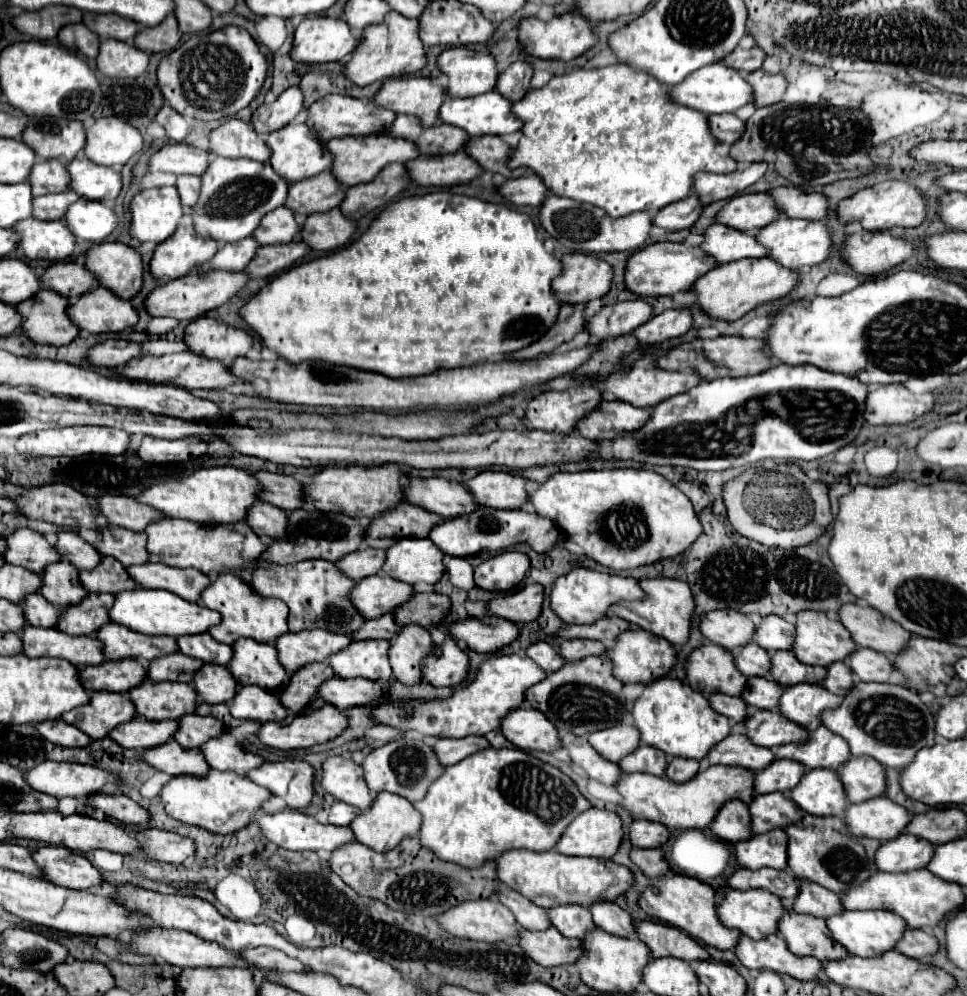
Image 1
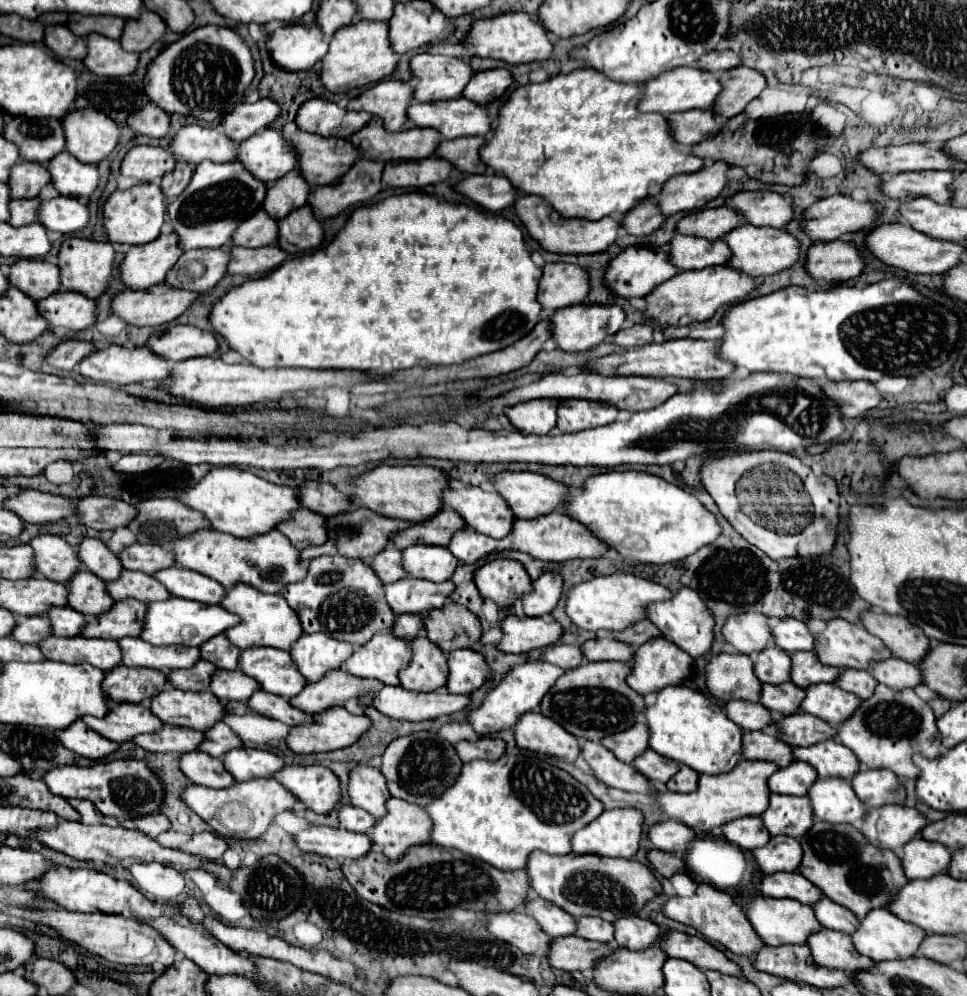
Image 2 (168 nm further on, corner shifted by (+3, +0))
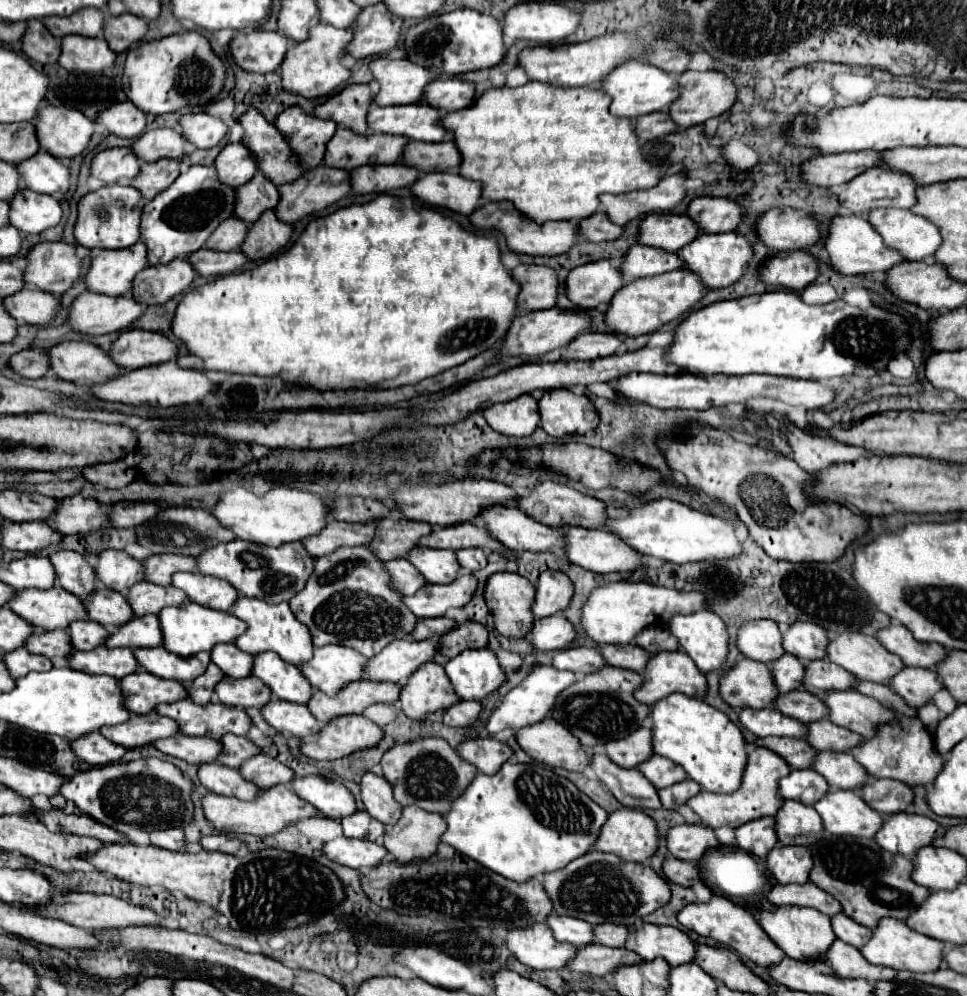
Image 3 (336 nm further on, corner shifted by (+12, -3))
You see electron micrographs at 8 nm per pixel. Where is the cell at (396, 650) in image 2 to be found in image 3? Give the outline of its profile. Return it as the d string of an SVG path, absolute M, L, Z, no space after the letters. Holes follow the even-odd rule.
M394 641L388 643L378 655L366 661L364 677L370 681L388 681L402 685L424 661L434 659L436 641Z

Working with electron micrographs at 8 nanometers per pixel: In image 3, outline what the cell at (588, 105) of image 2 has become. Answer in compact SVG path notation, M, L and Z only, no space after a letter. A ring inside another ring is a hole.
M530 81L522 87L488 89L466 111L446 113L446 127L454 131L454 141L462 151L460 175L480 181L484 199L512 201L518 211L530 215L536 223L546 221L582 221L598 211L598 197L604 193L620 195L636 189L654 187L672 167L670 163L652 165L638 143L634 125L626 117L614 117L608 111L610 95L596 87L556 87L552 83Z

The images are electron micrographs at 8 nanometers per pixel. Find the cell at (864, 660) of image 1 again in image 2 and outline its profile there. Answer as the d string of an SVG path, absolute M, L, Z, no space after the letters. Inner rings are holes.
M889 658L883 662L875 662L869 670L881 684L889 688L915 688L921 684L919 680L919 666L899 660L899 658Z

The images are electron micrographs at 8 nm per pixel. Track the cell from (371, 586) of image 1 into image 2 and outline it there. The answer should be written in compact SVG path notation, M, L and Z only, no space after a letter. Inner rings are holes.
M405 578L385 586L387 602L397 614L427 614L431 608L441 608L445 600L455 592L455 584L447 582L431 582L419 578Z

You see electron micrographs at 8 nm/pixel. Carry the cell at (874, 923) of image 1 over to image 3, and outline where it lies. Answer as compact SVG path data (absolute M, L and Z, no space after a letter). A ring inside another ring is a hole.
M884 917L878 921L878 925L872 929L870 941L866 945L862 945L862 949L860 949L862 957L866 961L870 961L872 965L890 967L896 971L904 969L904 971L914 971L914 973L938 969L942 965L942 951L944 951L944 945L938 943L936 939L910 931L902 921L890 919L890 917Z

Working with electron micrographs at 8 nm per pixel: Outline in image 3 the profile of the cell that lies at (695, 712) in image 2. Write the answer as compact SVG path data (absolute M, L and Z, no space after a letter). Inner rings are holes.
M672 693L652 707L652 749L676 765L684 767L686 775L702 789L712 793L730 793L740 787L746 765L742 731L716 707L696 697Z

